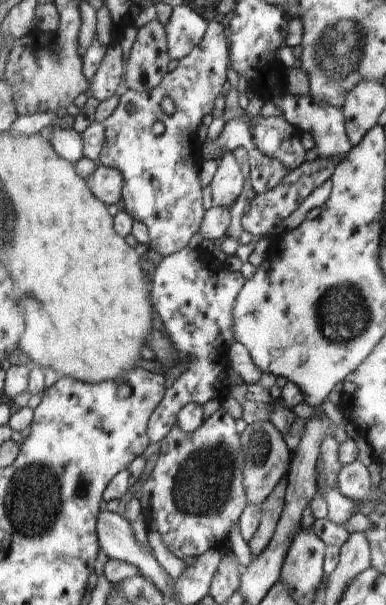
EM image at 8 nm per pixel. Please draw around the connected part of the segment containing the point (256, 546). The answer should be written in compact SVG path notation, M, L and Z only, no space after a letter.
M286 477L283 480L279 480L277 488L265 498L265 501L261 505L263 512L259 528L255 532L253 539L248 543L253 560L261 555L261 552L264 552L265 548L269 546L273 534L275 534L277 524L285 506L285 494L288 484L289 482Z

